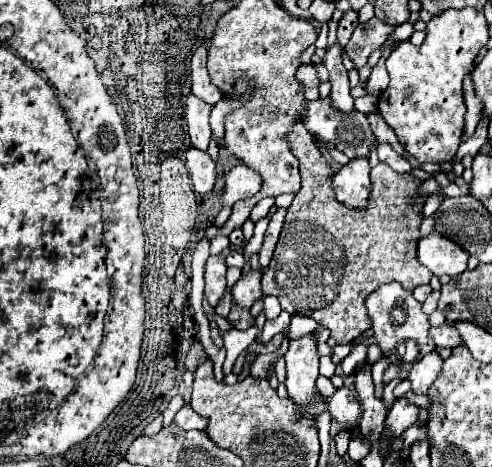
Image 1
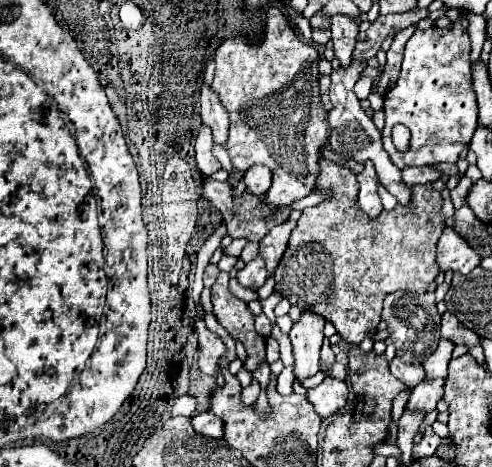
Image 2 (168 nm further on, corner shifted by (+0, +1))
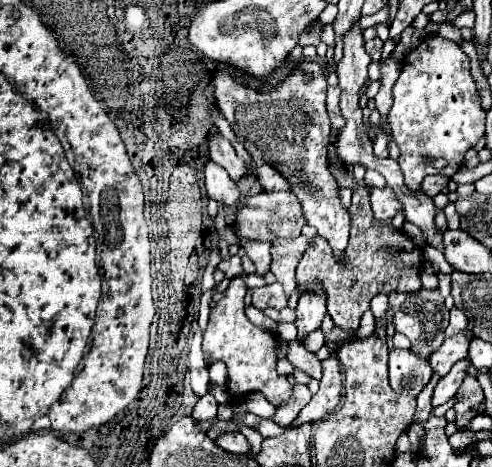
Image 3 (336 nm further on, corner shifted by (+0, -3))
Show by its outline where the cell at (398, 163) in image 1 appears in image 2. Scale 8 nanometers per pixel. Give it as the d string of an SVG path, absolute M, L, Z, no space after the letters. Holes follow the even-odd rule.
M405 167L401 171L403 175L403 181L407 185L415 185L415 183L433 183L435 179L441 177L439 171L431 169L431 167Z

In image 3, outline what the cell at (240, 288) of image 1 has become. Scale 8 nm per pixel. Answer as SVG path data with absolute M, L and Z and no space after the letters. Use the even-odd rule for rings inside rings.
M241 241L239 243L245 251L245 255L255 263L257 267L257 275L265 275L269 271L271 265L271 241Z

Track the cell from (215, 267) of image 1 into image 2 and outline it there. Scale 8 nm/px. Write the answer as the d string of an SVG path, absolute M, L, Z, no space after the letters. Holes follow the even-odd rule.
M219 273L215 285L211 287L211 301L217 321L231 333L233 339L239 339L247 349L245 367L249 371L257 369L257 365L265 359L265 339L257 335L253 329L253 313L249 311L247 303L233 297L227 289L229 275Z

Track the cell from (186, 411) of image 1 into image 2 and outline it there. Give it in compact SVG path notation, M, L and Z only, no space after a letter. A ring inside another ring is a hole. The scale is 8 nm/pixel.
M205 411L205 413L197 413L191 417L191 425L197 433L201 435L209 435L209 437L223 437L223 423L221 419L217 419L213 413Z

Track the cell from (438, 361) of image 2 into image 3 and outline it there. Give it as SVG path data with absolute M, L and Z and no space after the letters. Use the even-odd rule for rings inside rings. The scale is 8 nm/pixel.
M473 323L467 325L465 333L457 333L453 337L447 337L443 341L443 345L429 357L433 371L437 371L443 377L457 361L465 359L471 339L473 339Z

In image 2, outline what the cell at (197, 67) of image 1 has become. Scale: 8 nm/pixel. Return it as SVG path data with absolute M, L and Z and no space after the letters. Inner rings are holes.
M203 83L201 87L201 121L213 129L215 143L227 141L227 127L229 127L227 111L223 109L219 95L207 83Z

